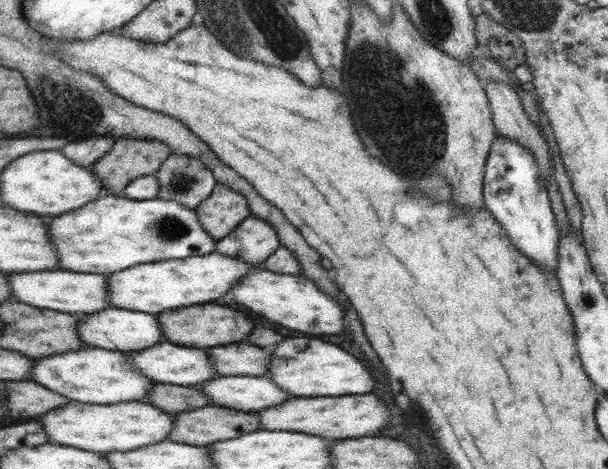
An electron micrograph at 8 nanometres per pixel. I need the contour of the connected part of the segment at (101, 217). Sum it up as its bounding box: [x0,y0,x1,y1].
[45,192,216,276]

